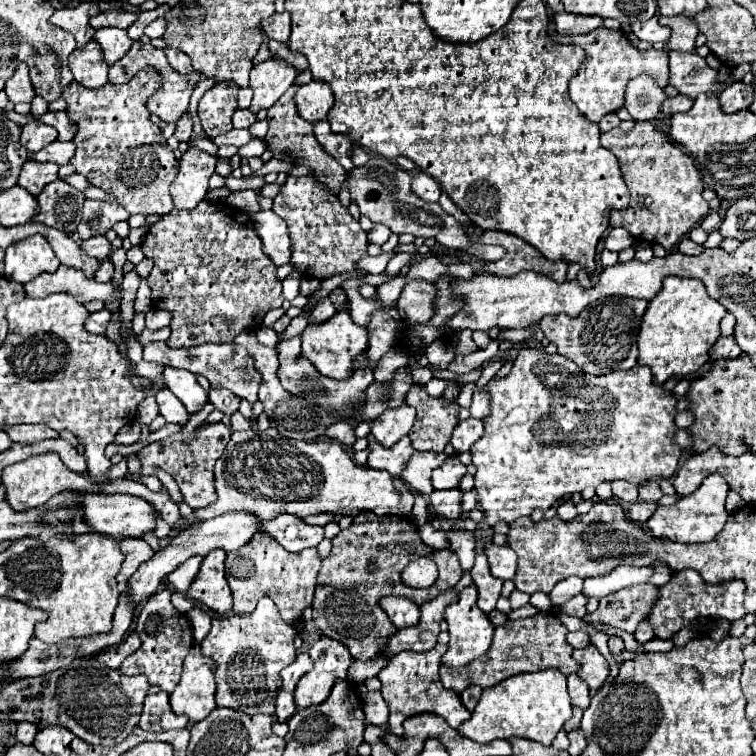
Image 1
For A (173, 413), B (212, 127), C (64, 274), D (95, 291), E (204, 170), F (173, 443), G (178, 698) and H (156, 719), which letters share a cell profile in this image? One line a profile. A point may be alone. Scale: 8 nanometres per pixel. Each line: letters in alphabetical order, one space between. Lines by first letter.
A
B
C D
E
F
G
H

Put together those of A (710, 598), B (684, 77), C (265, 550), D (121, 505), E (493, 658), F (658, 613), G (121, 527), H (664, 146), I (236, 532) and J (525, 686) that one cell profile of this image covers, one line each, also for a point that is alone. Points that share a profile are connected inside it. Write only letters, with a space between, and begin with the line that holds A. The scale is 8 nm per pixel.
A F
B
C
D G
E
H
I
J

